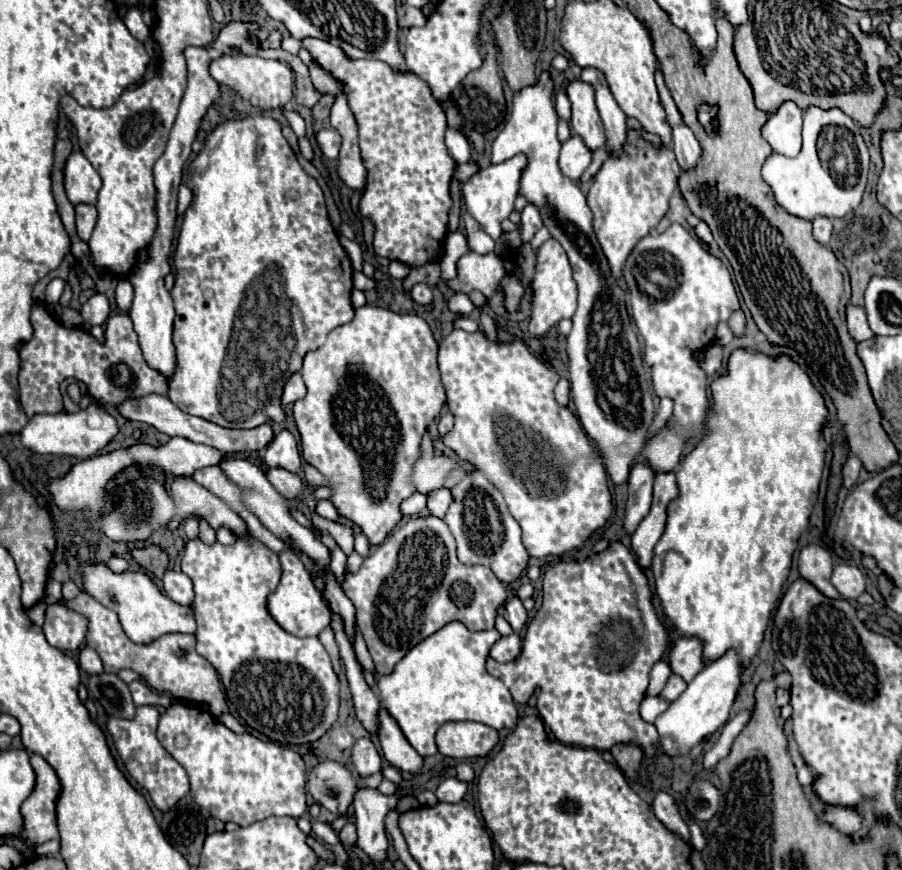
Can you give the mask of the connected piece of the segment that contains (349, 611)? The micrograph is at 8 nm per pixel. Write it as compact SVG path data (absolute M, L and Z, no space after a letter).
M328 568L328 592L324 592L324 598L330 604L332 612L340 612L340 616L344 616L344 632L348 632L348 640L352 640L352 646L354 646L356 608L354 608L352 600L348 600L348 596L344 594L342 584L336 580L336 576L332 574L330 568Z

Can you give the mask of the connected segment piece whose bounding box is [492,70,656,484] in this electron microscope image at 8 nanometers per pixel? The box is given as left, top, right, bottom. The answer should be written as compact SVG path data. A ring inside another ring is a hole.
M548 70L538 74L536 84L524 86L514 94L506 128L492 144L492 162L508 160L518 152L528 156L528 166L520 180L520 194L540 208L544 226L568 252L578 284L578 308L572 316L574 326L566 348L570 392L582 428L600 448L608 476L614 484L626 484L630 464L646 444L646 432L654 420L656 408L640 356L640 344L626 310L626 294L612 276L608 258L592 232L592 212L586 204L586 196L580 186L574 180L568 180L558 168L558 116L552 94L554 80Z

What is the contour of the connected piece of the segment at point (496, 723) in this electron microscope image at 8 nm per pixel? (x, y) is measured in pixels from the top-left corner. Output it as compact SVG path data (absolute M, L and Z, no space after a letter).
M452 622L416 644L390 674L378 676L384 708L396 718L404 736L420 756L436 752L434 734L444 722L474 720L496 730L516 726L518 710L510 690L502 680L486 672L488 652L496 640L500 640L498 630L472 632L464 628L464 624Z

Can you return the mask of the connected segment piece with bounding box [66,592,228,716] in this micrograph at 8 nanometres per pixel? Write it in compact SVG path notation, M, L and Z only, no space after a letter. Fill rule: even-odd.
M80 592L74 600L66 602L68 608L88 618L88 632L86 632L86 646L94 648L98 656L102 658L104 672L118 674L118 670L128 668L144 676L144 680L156 690L156 692L170 692L174 698L190 700L198 704L208 704L212 714L224 714L228 712L226 696L222 692L220 680L212 664L204 660L196 652L196 636L194 634L164 634L156 638L152 644L136 644L132 642L126 632L122 630L122 624L114 610L108 610L94 598L90 598L86 592Z

